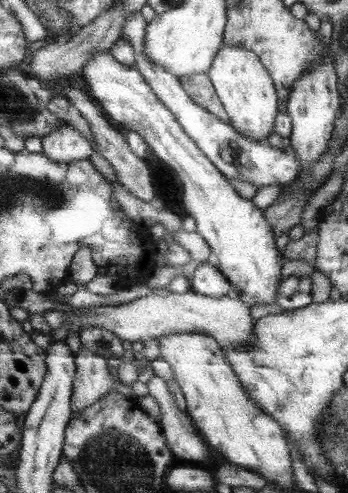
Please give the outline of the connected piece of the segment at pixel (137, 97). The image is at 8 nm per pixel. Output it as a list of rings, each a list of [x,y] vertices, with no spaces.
[[[101,51],[89,58],[87,66],[79,76],[83,78],[88,93],[104,110],[104,114],[118,122],[125,124],[131,131],[138,132],[145,142],[150,146],[154,154],[165,162],[169,168],[175,170],[178,178],[183,182],[183,205],[185,211],[196,222],[196,230],[210,244],[213,259],[219,265],[220,271],[232,282],[235,293],[246,294],[255,298],[255,302],[260,304],[260,312],[270,313],[276,311],[279,285],[282,284],[281,267],[285,259],[283,254],[279,257],[277,244],[275,244],[275,233],[265,217],[266,212],[259,209],[253,199],[242,198],[237,194],[237,188],[233,187],[218,166],[211,162],[211,159],[199,148],[199,145],[186,133],[178,118],[163,104],[162,99],[151,88],[142,72],[135,67],[123,66],[114,58],[114,54],[109,51]]]

